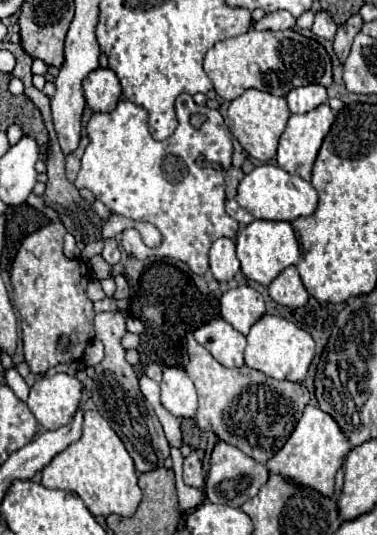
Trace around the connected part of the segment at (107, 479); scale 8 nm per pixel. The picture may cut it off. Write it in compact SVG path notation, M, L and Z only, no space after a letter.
M84 411L84 425L82 425L80 439L76 443L70 443L64 451L60 451L60 455L56 455L42 469L42 485L48 489L70 489L78 493L92 515L104 515L104 517L112 513L122 515L122 517L132 517L142 499L142 491L138 487L138 475L134 469L132 457L128 455L122 439L116 435L116 431L98 411Z

